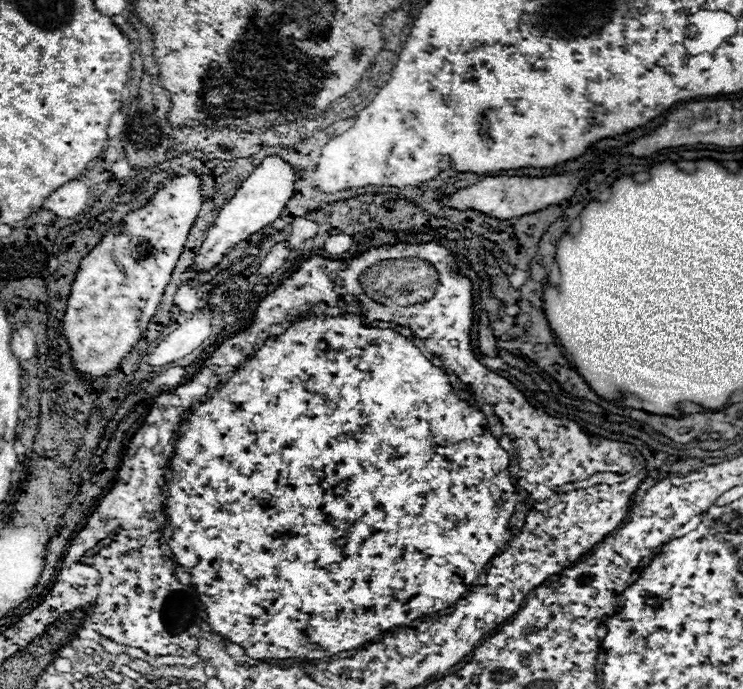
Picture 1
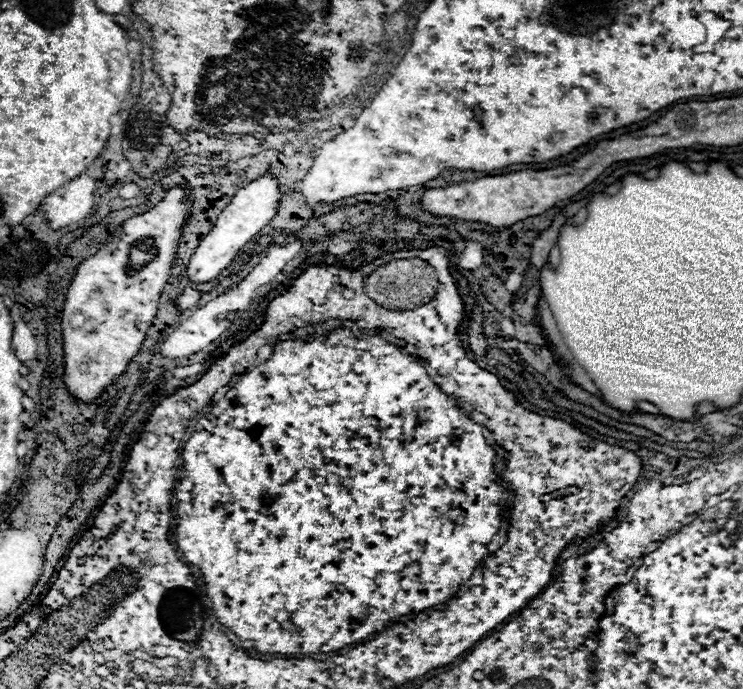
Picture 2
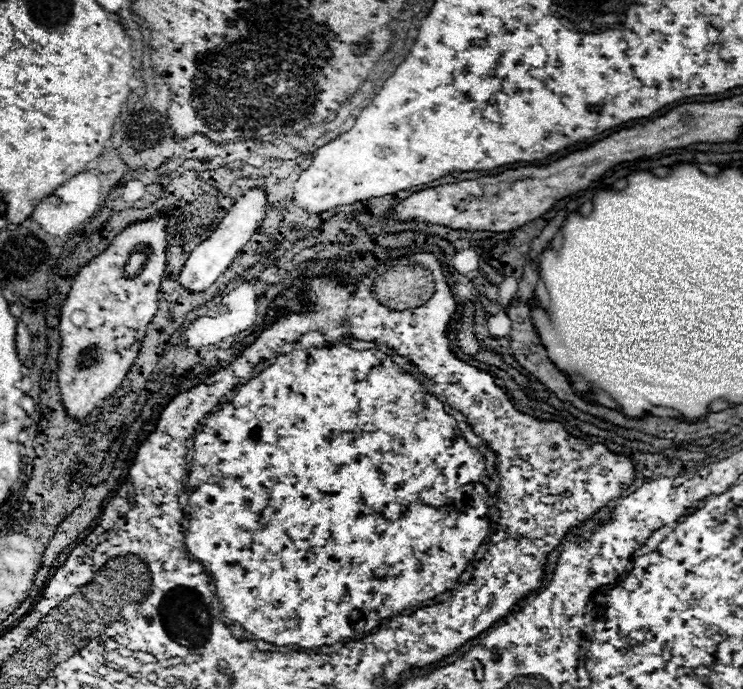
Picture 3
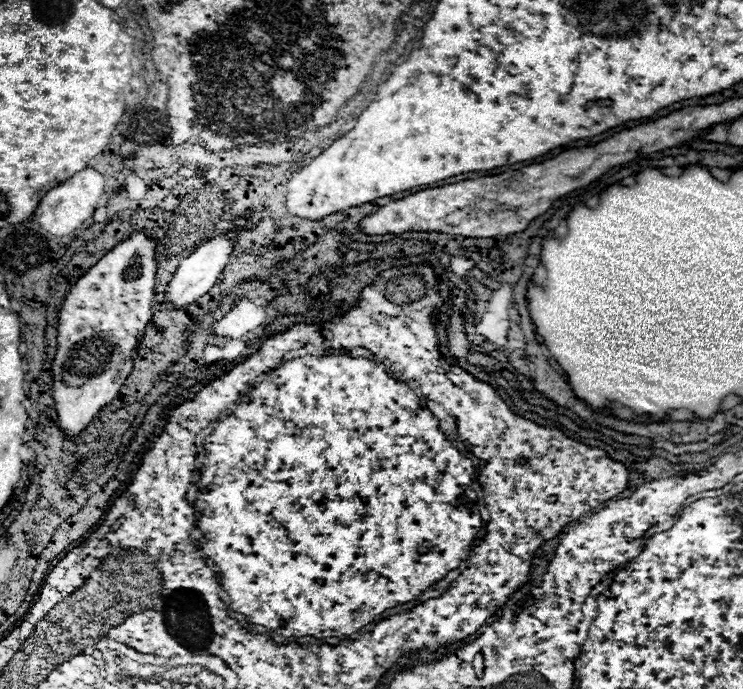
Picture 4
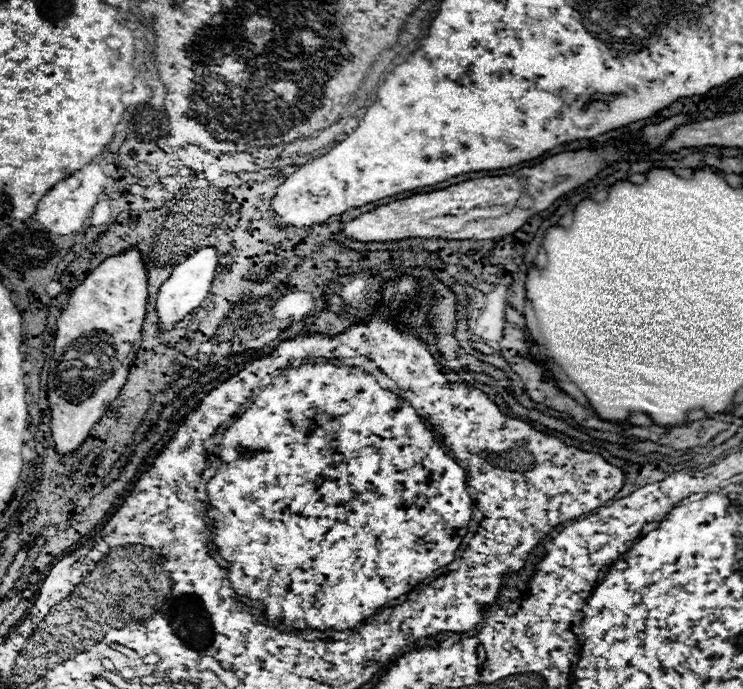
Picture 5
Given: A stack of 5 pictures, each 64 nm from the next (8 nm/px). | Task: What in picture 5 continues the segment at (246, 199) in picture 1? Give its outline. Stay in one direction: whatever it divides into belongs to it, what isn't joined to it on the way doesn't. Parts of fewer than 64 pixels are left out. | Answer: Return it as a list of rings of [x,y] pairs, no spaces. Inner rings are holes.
[[[202,248],[194,256],[190,256],[188,260],[180,262],[174,268],[172,276],[160,286],[158,296],[156,296],[156,312],[158,312],[158,320],[160,320],[160,330],[172,330],[176,322],[186,318],[188,314],[192,314],[194,308],[200,306],[200,302],[208,296],[216,266],[218,266],[216,252],[212,248]]]

